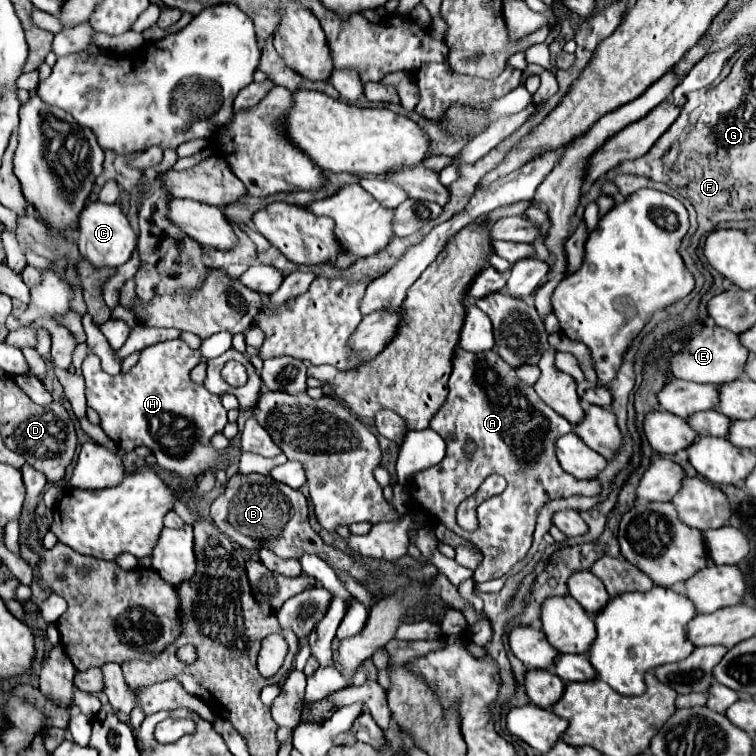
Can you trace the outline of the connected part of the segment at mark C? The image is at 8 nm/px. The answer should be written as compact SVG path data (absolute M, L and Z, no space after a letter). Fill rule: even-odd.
M93 201L87 203L85 209L79 215L79 227L77 227L77 245L79 245L79 253L95 267L119 267L123 265L135 245L137 245L137 235L131 229L127 217L121 213L119 205L107 205L101 201Z

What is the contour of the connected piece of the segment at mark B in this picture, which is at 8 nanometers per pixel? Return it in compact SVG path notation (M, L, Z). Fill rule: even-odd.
M251 473L251 475L233 475L225 487L225 491L211 503L209 511L213 523L219 531L223 531L229 539L239 543L241 547L249 551L257 551L261 547L267 547L275 551L275 555L283 559L299 559L303 553L317 553L325 555L331 565L337 569L347 571L353 575L359 583L365 581L367 569L361 567L357 561L351 559L351 555L341 553L339 549L325 545L321 537L311 529L309 525L309 511L307 511L307 499L301 491L287 487L285 483L277 483L267 475Z

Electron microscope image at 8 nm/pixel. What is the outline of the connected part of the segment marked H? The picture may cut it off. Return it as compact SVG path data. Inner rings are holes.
M181 339L157 343L151 347L145 347L141 351L141 357L137 365L133 365L127 373L119 375L107 375L101 369L101 361L95 353L89 353L83 361L83 377L87 385L87 405L93 407L99 413L101 429L117 443L117 447L123 453L133 451L137 445L145 445L153 449L153 455L157 457L159 467L169 469L171 473L179 475L183 479L183 491L189 491L191 485L197 481L199 475L207 471L225 469L225 451L219 451L211 445L211 437L215 433L221 433L227 425L227 411L219 401L219 395L213 395L205 389L205 385L197 385L189 377L189 369L193 369L201 361L201 353L193 351L189 345L185 345Z

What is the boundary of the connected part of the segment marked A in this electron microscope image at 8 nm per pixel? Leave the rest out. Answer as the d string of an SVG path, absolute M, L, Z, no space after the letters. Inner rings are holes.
M455 349L449 395L431 419L431 429L445 439L447 455L441 463L415 475L411 495L433 519L481 547L483 569L473 573L475 583L505 575L527 555L537 511L547 501L571 495L597 495L601 491L599 481L579 481L561 469L555 457L555 439L569 433L573 425L545 405L531 385L517 379L515 369L497 351L469 353ZM467 441L475 443L475 453L471 455L465 453ZM491 473L501 473L507 479L507 489L479 505L479 527L475 531L463 531L455 521L457 505L473 495Z

